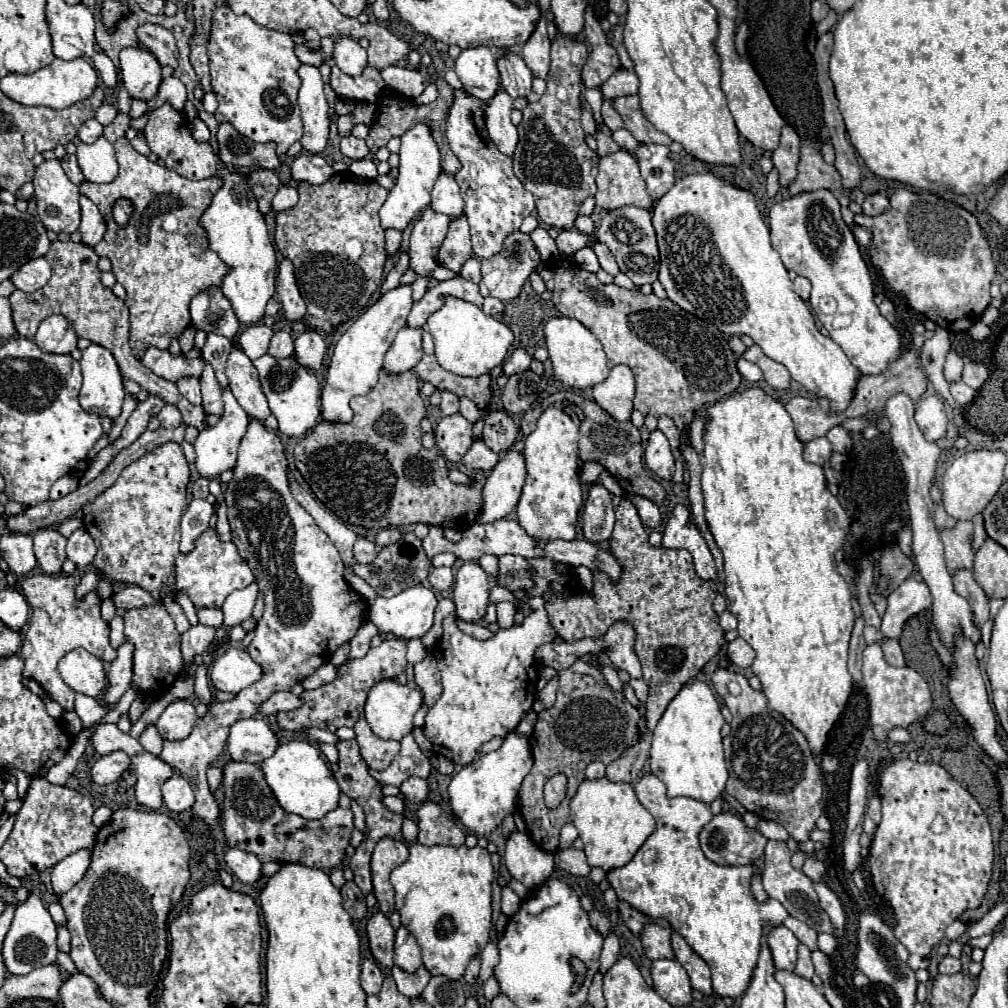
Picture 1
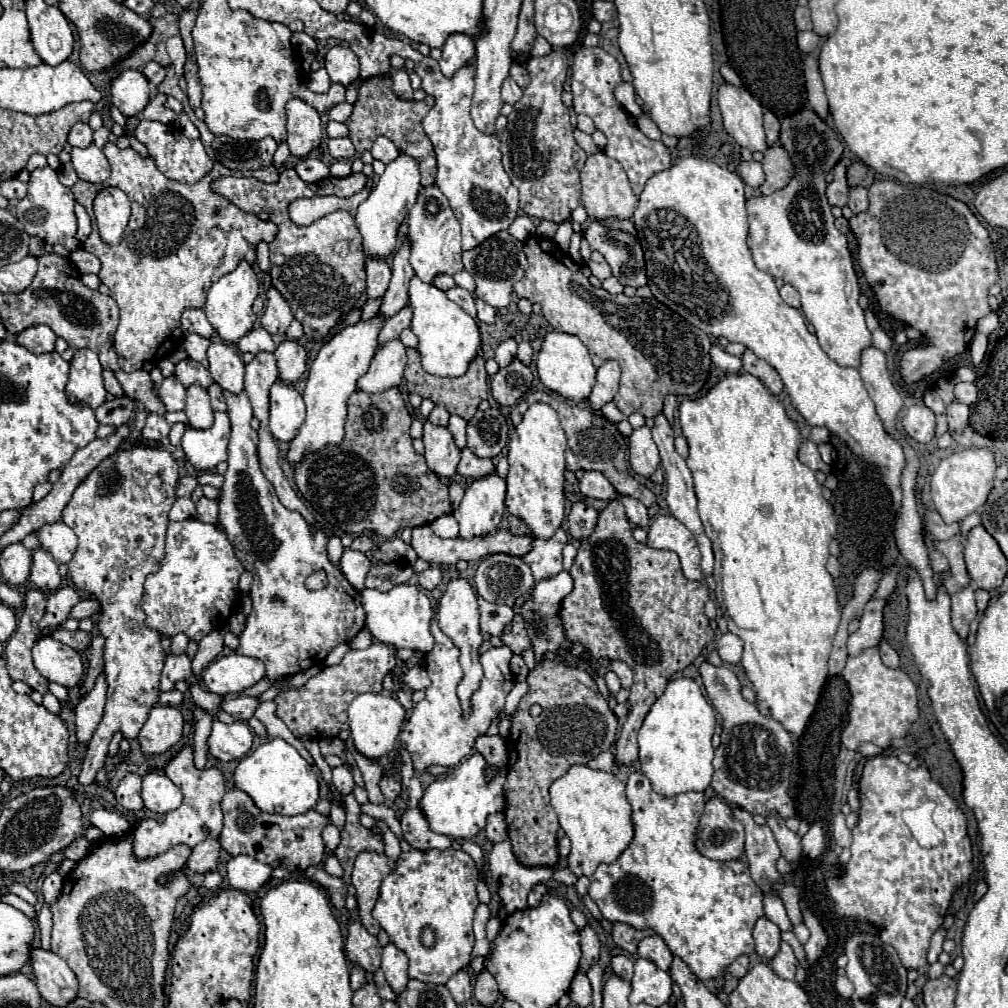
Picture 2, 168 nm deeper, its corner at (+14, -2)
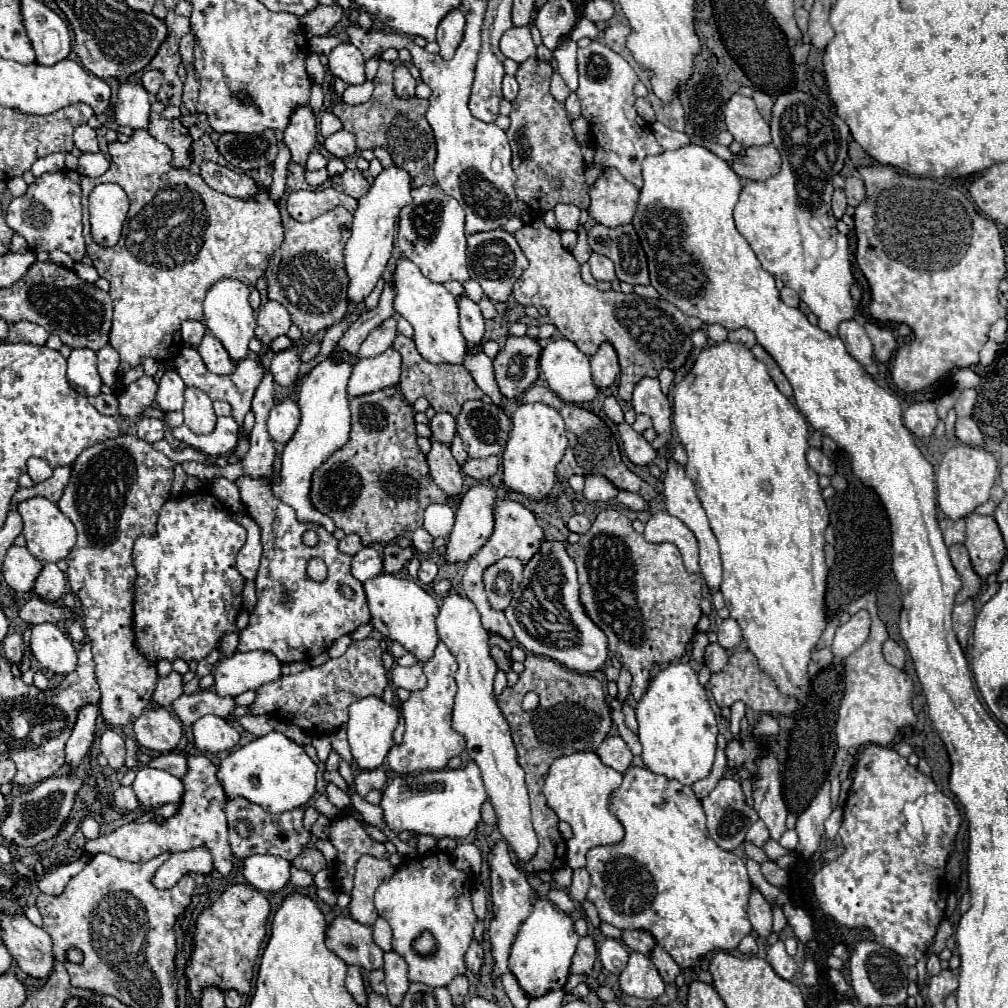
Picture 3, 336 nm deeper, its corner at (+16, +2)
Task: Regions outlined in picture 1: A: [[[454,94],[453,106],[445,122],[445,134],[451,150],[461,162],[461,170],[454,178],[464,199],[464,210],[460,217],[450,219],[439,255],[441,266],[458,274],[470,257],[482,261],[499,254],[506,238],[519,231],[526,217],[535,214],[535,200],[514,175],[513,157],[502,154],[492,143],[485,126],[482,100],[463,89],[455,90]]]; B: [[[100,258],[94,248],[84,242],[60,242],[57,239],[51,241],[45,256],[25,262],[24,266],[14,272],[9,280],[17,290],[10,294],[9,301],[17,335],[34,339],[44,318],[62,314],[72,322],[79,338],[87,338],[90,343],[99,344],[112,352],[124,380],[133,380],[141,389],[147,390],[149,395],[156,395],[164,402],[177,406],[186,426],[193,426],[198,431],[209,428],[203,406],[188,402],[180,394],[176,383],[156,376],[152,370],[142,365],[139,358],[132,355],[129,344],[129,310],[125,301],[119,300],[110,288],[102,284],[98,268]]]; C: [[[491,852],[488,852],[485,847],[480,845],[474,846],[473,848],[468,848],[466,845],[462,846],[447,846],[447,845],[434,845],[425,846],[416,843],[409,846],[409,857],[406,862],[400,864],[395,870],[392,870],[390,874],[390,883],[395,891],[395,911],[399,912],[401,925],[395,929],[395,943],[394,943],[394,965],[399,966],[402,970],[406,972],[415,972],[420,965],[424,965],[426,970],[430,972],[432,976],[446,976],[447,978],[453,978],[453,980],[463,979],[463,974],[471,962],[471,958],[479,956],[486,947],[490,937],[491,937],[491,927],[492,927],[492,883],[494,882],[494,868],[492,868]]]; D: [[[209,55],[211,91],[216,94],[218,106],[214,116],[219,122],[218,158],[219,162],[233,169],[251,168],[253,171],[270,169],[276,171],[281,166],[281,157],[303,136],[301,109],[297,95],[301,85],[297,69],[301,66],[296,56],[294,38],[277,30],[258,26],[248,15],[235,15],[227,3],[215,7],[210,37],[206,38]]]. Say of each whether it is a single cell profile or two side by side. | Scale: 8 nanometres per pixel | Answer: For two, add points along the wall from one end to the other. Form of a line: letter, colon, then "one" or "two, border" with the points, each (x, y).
A: two, border (463, 212), (468, 224), (473, 256)
B: two, border (45, 256), (51, 269), (51, 275), (47, 282), (30, 292), (17, 289)
C: two, border (401, 925), (413, 935), (419, 945), (421, 962), (423, 964)
D: two, border (219, 123), (228, 122), (254, 141), (270, 141), (279, 158)

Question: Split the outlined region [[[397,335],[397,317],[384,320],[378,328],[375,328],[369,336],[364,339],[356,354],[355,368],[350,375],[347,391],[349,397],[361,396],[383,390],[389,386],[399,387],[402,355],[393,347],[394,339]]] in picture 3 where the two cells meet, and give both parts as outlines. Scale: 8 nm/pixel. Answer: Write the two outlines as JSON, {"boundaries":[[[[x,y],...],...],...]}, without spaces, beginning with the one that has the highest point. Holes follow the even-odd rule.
{"boundaries":[[[[397,317],[384,320],[378,328],[375,328],[369,336],[364,339],[356,354],[359,358],[372,358],[382,354],[388,348],[393,347],[394,339],[397,335]]],[[[394,347],[372,358],[357,359],[347,385],[349,397],[377,392],[389,386],[398,388],[401,364],[402,355]]]]}

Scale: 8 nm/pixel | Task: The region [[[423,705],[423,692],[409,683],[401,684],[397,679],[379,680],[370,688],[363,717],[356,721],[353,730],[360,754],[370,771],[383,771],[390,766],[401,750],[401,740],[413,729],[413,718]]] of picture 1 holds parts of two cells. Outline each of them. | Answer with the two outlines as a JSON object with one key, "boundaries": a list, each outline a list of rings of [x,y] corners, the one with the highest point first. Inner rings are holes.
{"boundaries":[[[[397,679],[379,680],[370,688],[364,707],[363,717],[372,732],[383,740],[401,741],[413,729],[413,718],[423,705],[423,692],[409,683],[401,684]]],[[[364,717],[356,721],[353,730],[356,733],[355,741],[358,743],[360,754],[370,771],[385,770],[400,753],[401,741],[378,738]]]]}

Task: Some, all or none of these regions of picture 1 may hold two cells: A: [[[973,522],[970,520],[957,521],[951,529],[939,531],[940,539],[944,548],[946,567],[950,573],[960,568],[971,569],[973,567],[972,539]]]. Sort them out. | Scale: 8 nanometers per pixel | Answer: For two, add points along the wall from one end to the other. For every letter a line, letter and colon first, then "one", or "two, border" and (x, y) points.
A: one

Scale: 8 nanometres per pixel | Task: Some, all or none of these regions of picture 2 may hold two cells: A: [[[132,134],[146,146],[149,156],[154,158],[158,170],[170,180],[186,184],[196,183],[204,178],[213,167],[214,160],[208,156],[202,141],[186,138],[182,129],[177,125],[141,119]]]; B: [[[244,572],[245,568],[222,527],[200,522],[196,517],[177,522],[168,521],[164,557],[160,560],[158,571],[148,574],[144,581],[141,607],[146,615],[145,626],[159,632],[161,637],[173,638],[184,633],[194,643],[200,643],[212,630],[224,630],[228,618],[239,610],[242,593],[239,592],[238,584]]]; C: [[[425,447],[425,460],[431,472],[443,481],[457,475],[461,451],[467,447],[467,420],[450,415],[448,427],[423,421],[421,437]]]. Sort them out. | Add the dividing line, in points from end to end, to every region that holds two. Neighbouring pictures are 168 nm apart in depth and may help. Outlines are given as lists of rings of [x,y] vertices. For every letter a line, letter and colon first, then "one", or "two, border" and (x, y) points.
A: one
B: one
C: two, border (448, 427), (447, 429), (451, 433), (453, 442), (460, 451)

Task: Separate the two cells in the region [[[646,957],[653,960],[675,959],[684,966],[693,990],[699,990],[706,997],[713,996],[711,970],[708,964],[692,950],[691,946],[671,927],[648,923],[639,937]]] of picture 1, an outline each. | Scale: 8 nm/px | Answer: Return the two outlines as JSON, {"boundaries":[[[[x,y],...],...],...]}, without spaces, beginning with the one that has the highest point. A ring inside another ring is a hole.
{"boundaries":[[[[648,923],[639,937],[646,957],[653,960],[675,959],[671,946],[671,927],[662,927],[657,923]]],[[[671,929],[671,946],[675,960],[678,960],[688,972],[692,989],[699,990],[706,997],[712,997],[711,970],[708,964],[692,950],[688,942],[674,929]]]]}

